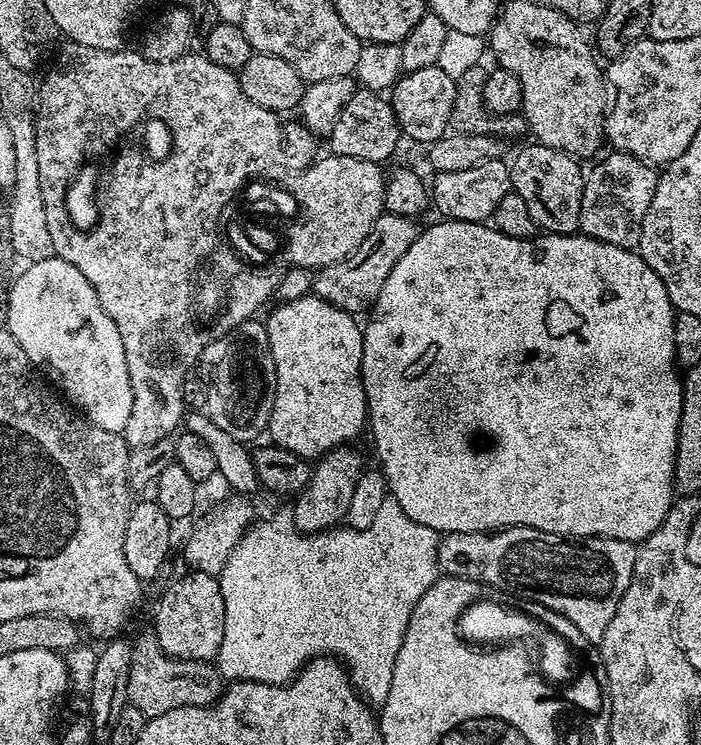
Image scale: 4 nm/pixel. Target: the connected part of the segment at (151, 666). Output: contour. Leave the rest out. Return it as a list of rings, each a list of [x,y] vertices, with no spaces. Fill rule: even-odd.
[[[152,630],[132,640],[128,703],[138,706],[146,718],[166,714],[166,710],[178,710],[178,706],[207,708],[216,703],[221,691],[222,677],[211,663],[203,660],[176,660],[168,656]]]

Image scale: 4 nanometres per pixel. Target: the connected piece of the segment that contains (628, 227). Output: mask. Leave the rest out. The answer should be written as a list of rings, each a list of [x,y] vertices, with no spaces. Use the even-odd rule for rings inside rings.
[[[629,152],[609,153],[609,156],[601,155],[592,173],[585,175],[579,231],[595,240],[634,250],[640,245],[642,220],[652,201],[659,173],[653,165],[634,158]]]

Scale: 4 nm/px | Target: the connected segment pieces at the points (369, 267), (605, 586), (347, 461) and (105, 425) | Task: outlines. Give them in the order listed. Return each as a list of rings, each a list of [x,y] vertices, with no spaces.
[[[385,212],[376,219],[370,234],[362,238],[360,245],[349,256],[315,273],[312,292],[326,302],[353,314],[360,314],[363,308],[364,311],[371,309],[386,278],[390,278],[390,270],[398,266],[402,254],[406,254],[406,250],[410,250],[410,246],[414,246],[414,242],[420,236],[422,228],[416,224],[419,223],[413,217]]]
[[[517,526],[490,532],[450,532],[441,535],[436,562],[443,575],[473,580],[483,584],[485,589],[519,596],[522,600],[533,600],[554,610],[562,618],[574,622],[584,637],[596,646],[602,634],[606,634],[606,626],[610,626],[610,618],[614,618],[614,610],[618,610],[618,602],[622,594],[626,594],[626,586],[630,586],[636,549],[637,545],[631,540],[615,540],[609,536],[569,538]]]
[[[355,447],[331,448],[312,464],[312,477],[307,488],[295,497],[290,513],[293,526],[300,532],[311,534],[326,532],[337,527],[347,517],[350,502],[354,498],[354,486],[358,486],[358,478],[365,471],[364,460],[355,452]]]
[[[55,254],[47,260],[33,260],[25,268],[28,269],[20,277],[15,277],[14,286],[8,290],[6,327],[9,334],[24,345],[26,358],[33,365],[48,364],[57,382],[72,392],[66,396],[69,405],[74,406],[80,400],[79,411],[90,423],[102,430],[121,433],[134,410],[134,390],[126,370],[126,350],[122,350],[122,334],[118,334],[118,326],[114,326],[111,318],[101,310],[98,294],[94,294],[94,286],[82,278],[82,270],[64,263]]]

